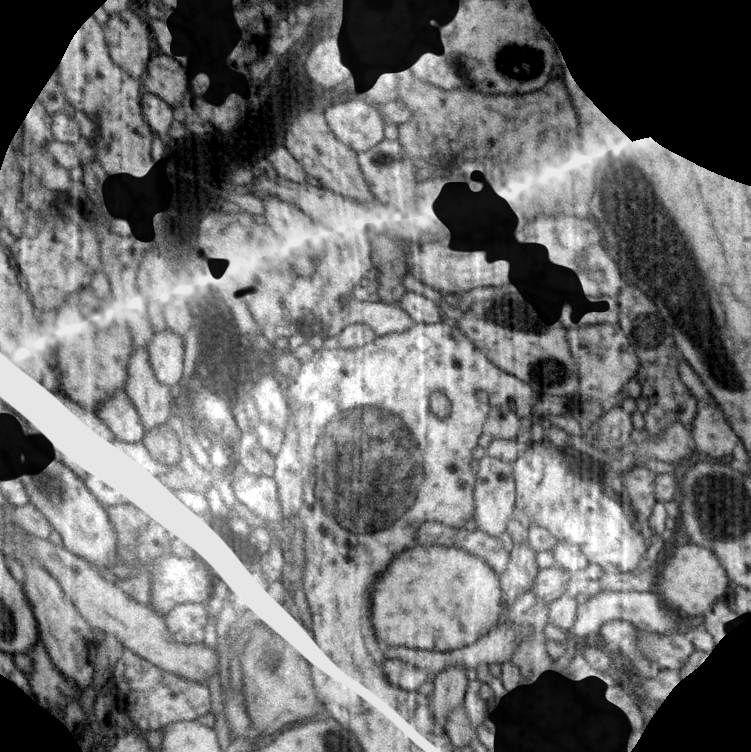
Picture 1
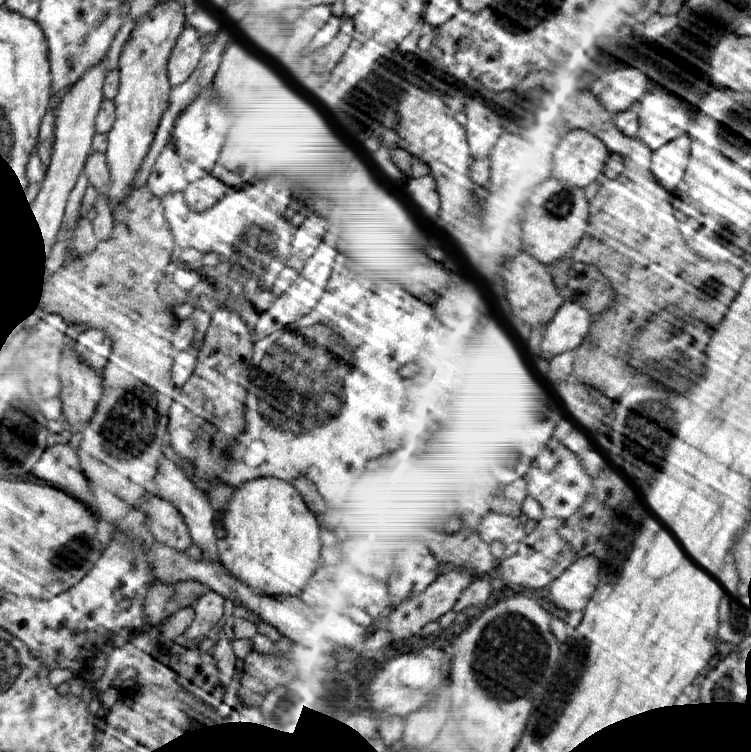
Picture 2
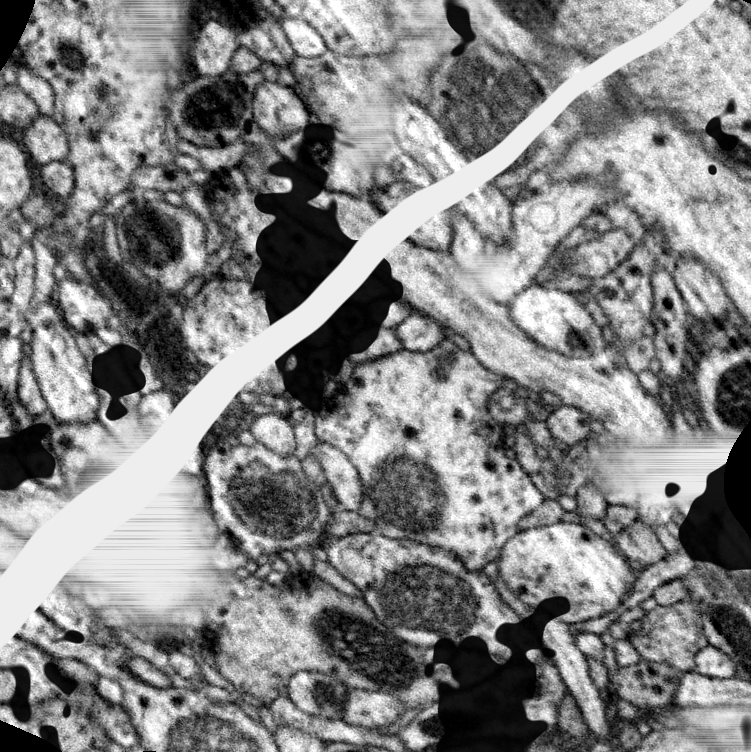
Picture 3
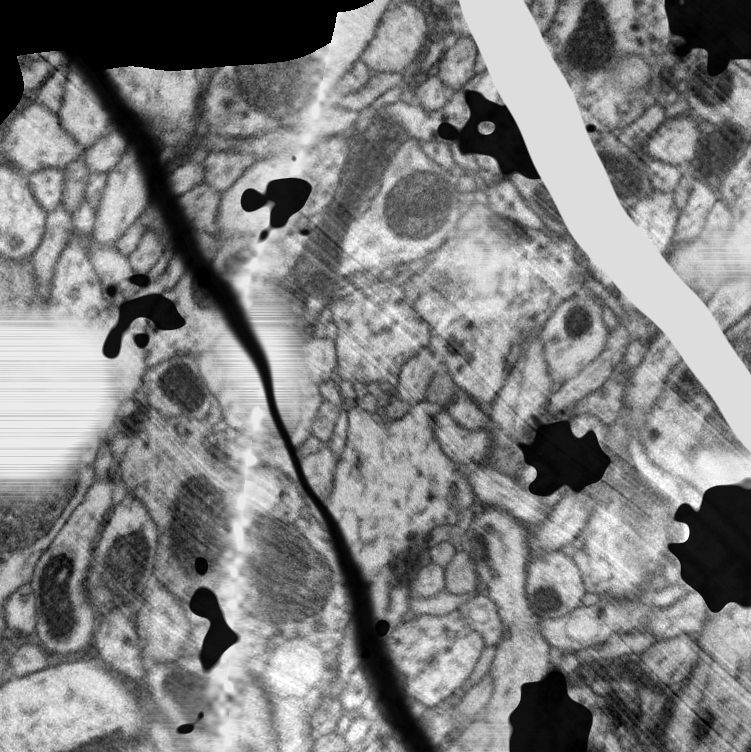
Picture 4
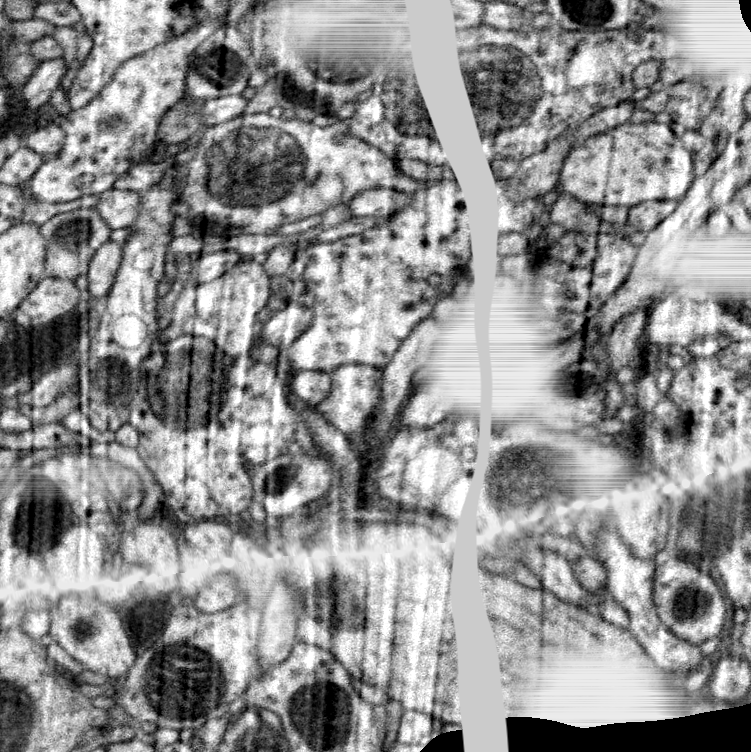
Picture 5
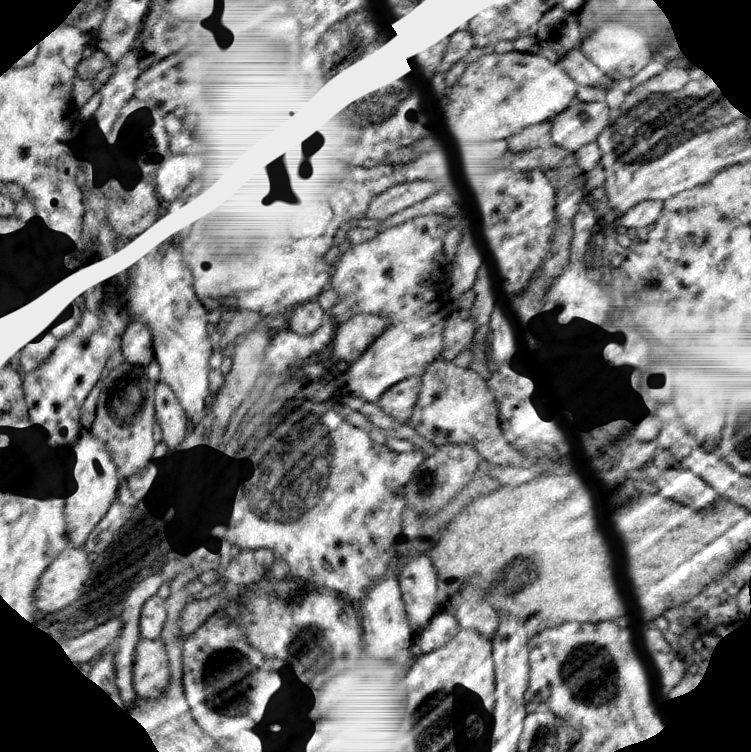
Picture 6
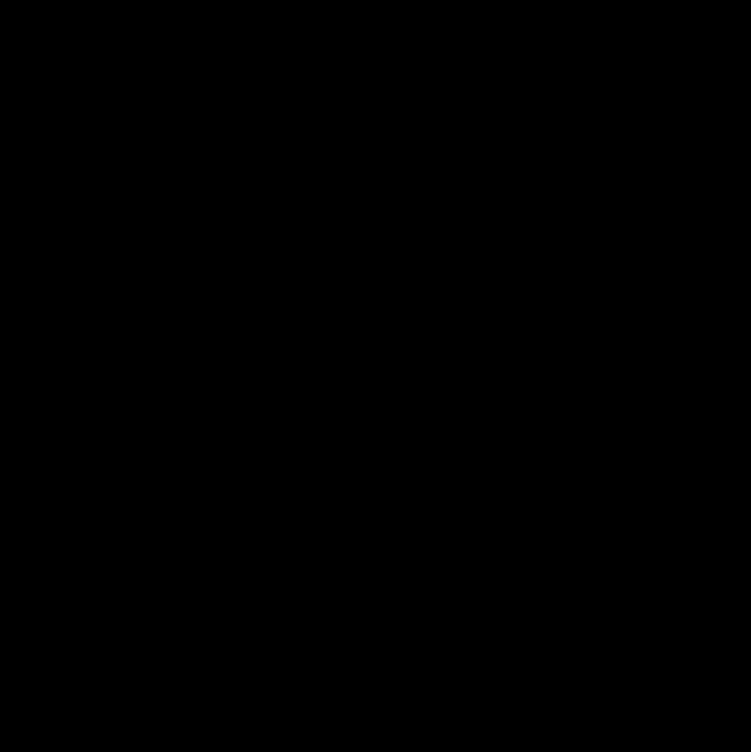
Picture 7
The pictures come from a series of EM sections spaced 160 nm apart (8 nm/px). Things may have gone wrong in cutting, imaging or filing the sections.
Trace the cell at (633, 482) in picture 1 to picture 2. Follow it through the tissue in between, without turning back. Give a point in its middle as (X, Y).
(405, 622)

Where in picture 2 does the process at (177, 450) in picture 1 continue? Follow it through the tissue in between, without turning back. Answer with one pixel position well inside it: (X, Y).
(201, 196)

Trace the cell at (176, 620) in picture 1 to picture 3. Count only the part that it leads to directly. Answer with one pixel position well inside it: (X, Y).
(320, 695)

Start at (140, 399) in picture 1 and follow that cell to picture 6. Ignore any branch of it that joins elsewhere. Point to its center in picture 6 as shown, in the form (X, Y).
(125, 420)

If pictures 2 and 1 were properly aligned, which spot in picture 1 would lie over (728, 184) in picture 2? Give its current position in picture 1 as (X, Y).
(481, 31)

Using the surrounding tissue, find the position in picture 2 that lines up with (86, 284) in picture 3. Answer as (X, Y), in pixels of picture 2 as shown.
(345, 58)

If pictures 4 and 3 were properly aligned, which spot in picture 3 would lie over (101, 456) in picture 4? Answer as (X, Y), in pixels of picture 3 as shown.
(235, 700)

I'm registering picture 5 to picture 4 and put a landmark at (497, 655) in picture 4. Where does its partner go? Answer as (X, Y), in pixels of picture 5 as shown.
(613, 321)

